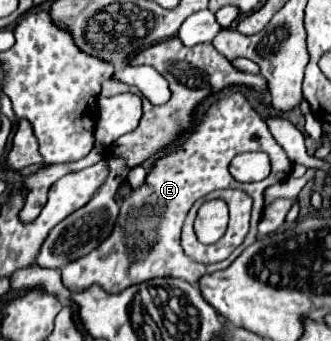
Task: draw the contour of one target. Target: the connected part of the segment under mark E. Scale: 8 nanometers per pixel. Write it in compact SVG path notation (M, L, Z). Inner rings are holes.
M240 93L223 94L208 109L206 119L194 125L194 129L190 129L190 135L172 151L168 151L168 155L162 155L156 161L152 173L148 173L146 183L140 189L132 191L130 199L126 199L126 203L120 205L120 217L110 237L92 253L62 267L62 283L72 293L84 291L92 285L100 285L108 293L120 293L130 285L138 285L156 277L180 277L196 285L202 275L226 269L244 251L244 247L256 241L256 233L258 233L256 227L258 227L258 221L262 215L262 203L264 203L262 193L268 185L280 183L282 179L286 179L290 169L292 169L292 163L286 151L276 143L266 121L252 109L248 100ZM246 151L264 151L270 155L272 171L266 179L258 183L240 183L230 175L228 171L230 161L238 153L246 153ZM226 187L244 189L254 199L246 245L242 245L242 249L236 249L222 263L216 263L216 265L196 263L188 259L184 251L180 249L182 223L186 219L188 209L194 205L196 199L204 197L206 193L214 189L226 189Z

